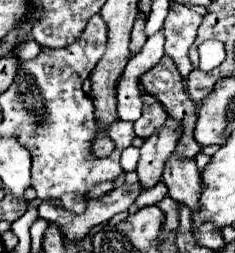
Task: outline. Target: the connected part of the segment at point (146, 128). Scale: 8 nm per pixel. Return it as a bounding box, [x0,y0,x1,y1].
[135,92,167,136]

